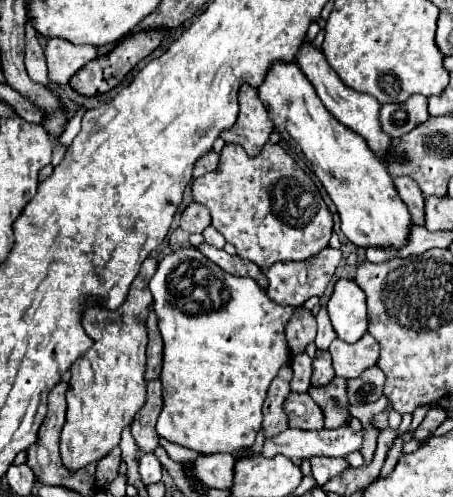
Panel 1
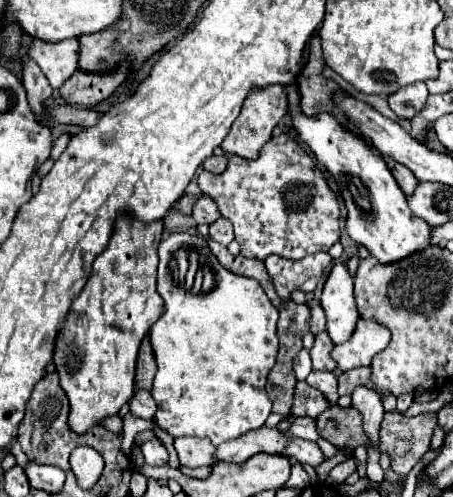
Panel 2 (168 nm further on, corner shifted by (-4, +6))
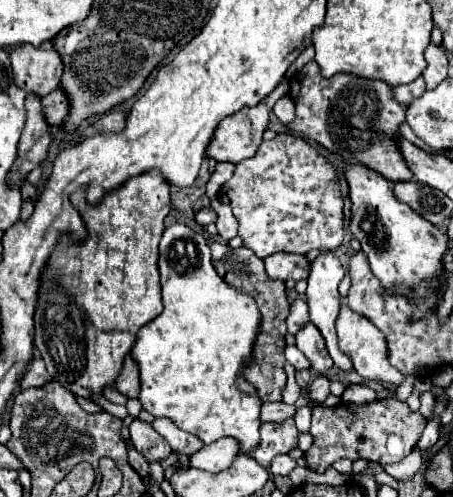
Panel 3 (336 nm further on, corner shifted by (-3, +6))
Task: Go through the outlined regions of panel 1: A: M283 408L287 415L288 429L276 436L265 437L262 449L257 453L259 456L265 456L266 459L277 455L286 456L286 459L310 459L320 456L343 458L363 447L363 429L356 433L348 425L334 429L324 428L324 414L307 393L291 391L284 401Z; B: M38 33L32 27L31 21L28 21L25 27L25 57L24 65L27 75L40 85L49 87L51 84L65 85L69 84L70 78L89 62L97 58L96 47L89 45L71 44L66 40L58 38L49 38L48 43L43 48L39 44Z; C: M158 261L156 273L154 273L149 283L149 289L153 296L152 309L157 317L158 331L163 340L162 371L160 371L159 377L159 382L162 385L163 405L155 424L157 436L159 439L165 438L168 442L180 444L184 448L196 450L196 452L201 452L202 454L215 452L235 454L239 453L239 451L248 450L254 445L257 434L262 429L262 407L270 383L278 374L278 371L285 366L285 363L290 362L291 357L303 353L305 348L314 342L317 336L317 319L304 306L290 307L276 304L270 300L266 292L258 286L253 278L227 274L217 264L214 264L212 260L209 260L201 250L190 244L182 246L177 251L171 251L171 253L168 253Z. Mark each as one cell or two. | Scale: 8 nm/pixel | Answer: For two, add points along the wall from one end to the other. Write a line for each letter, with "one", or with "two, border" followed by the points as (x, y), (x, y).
A: two, border (288, 427), (299, 427), (301, 429), (323, 428)
B: two, border (43, 48), (47, 77), (52, 83)
C: two, border (295, 307), (290, 319), (284, 326), (286, 350), (290, 357)

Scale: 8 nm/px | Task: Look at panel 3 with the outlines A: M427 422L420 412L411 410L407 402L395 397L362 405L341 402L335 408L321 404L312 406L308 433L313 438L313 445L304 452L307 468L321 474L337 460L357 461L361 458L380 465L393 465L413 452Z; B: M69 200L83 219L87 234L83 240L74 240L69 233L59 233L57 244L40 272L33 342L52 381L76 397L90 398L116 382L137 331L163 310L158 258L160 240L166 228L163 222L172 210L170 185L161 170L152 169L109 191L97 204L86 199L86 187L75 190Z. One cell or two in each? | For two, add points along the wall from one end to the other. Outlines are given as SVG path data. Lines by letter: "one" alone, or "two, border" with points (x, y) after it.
A: one
B: one

